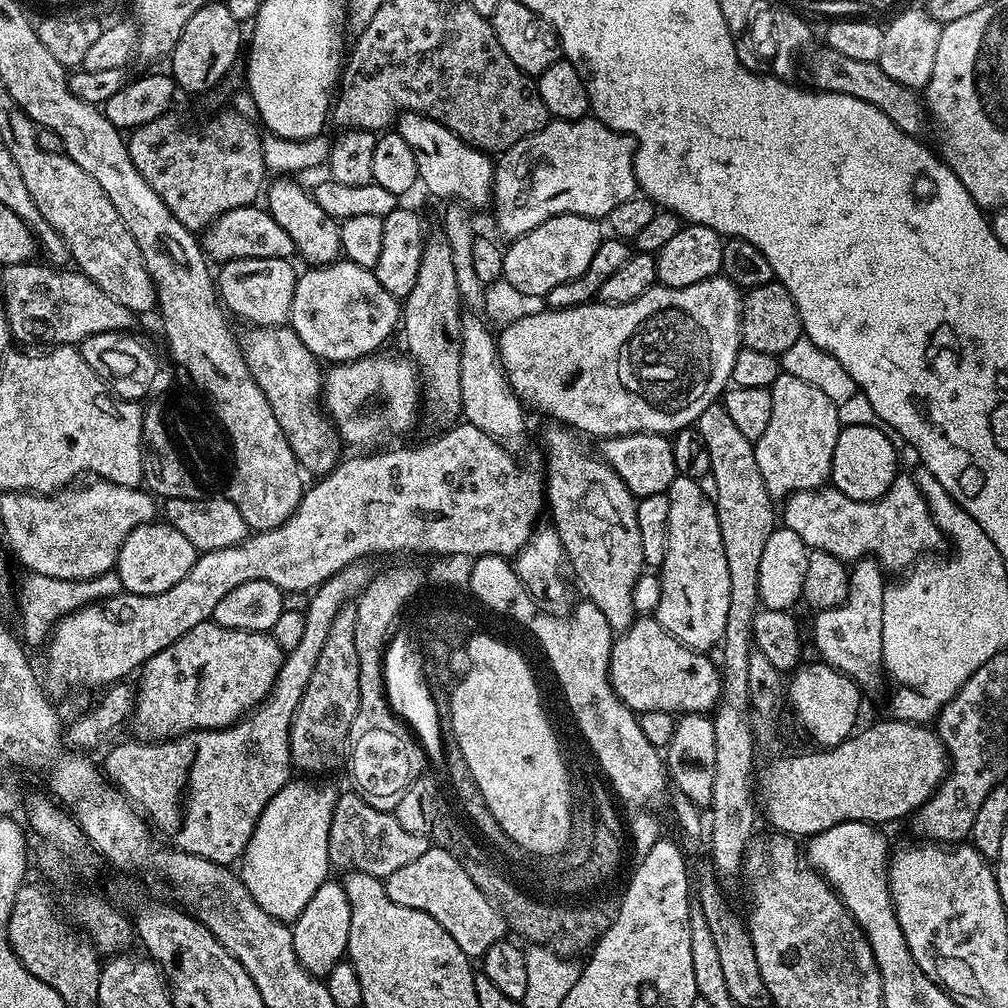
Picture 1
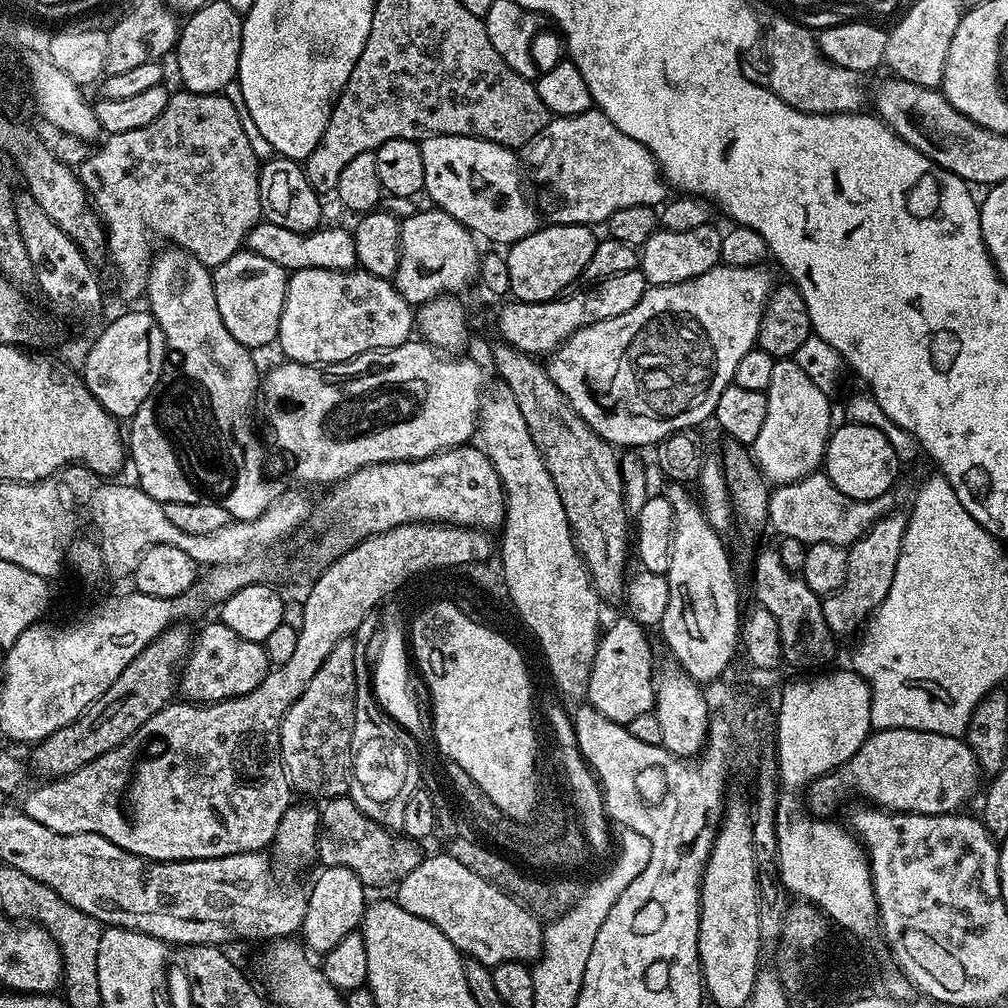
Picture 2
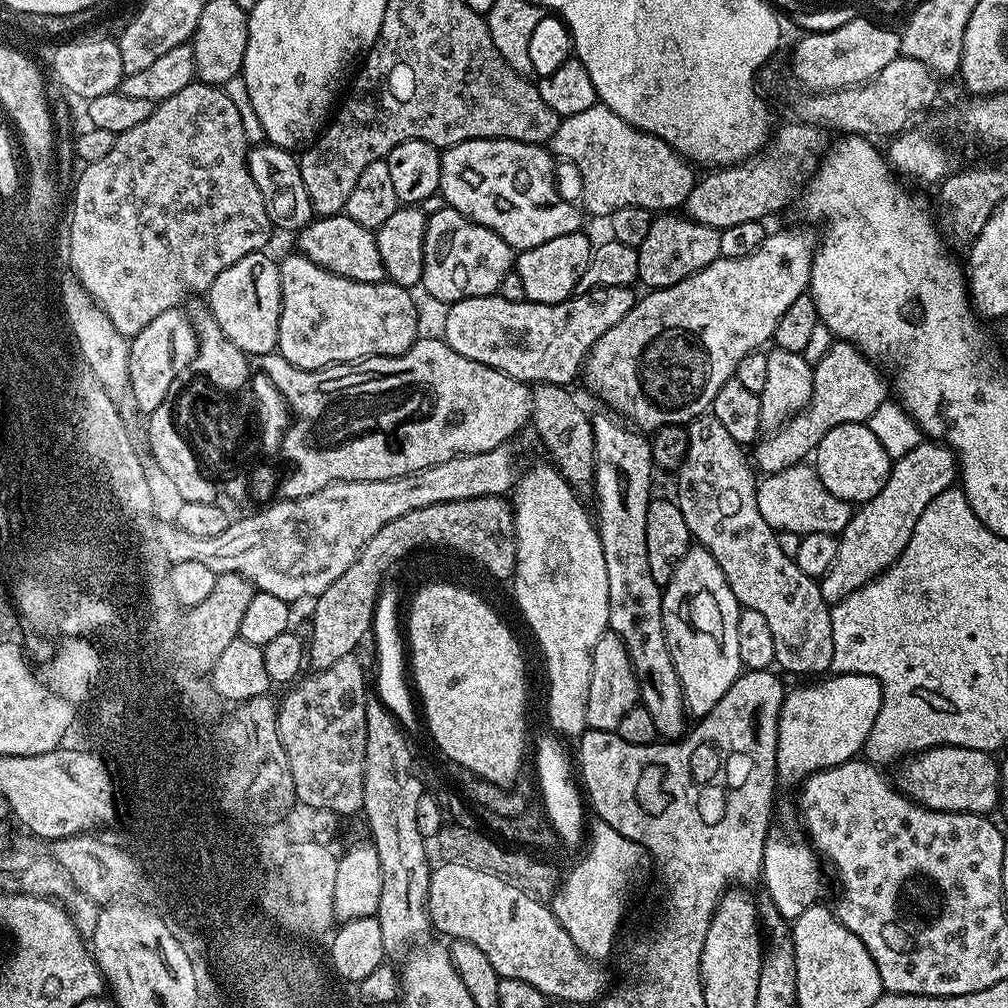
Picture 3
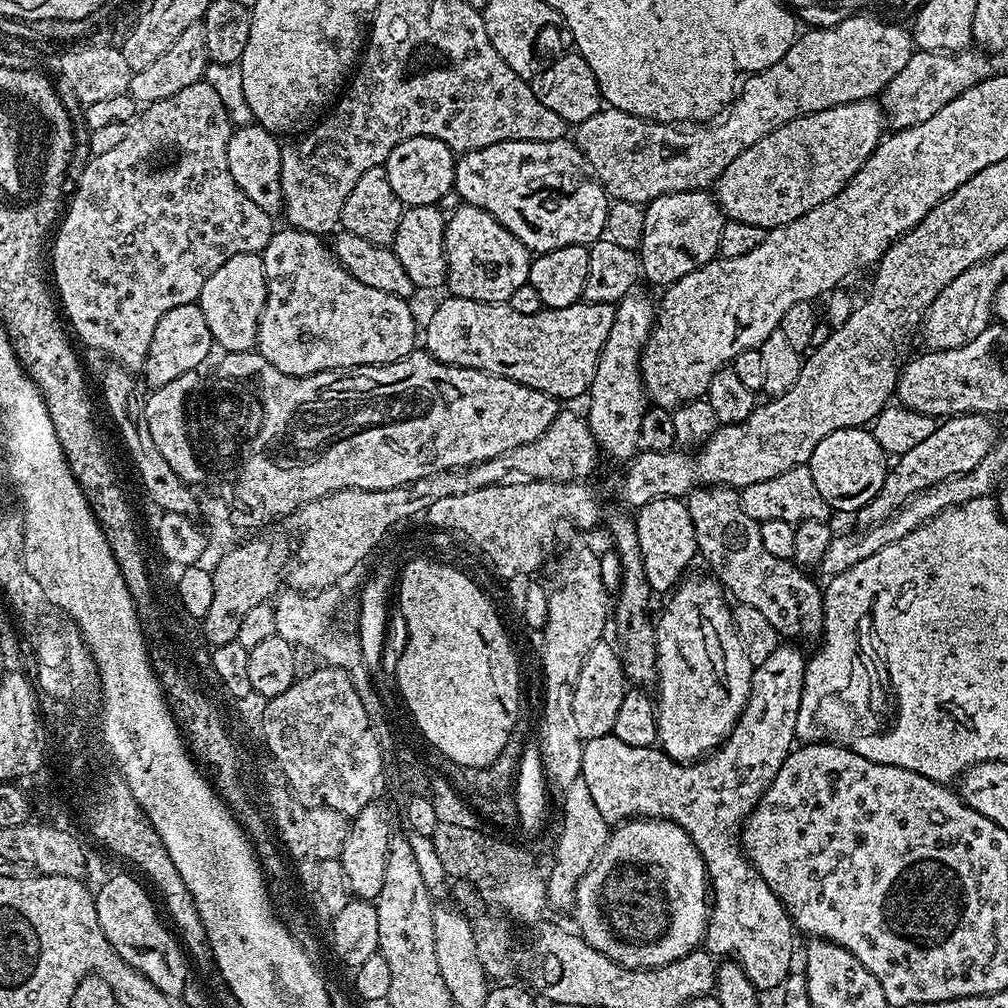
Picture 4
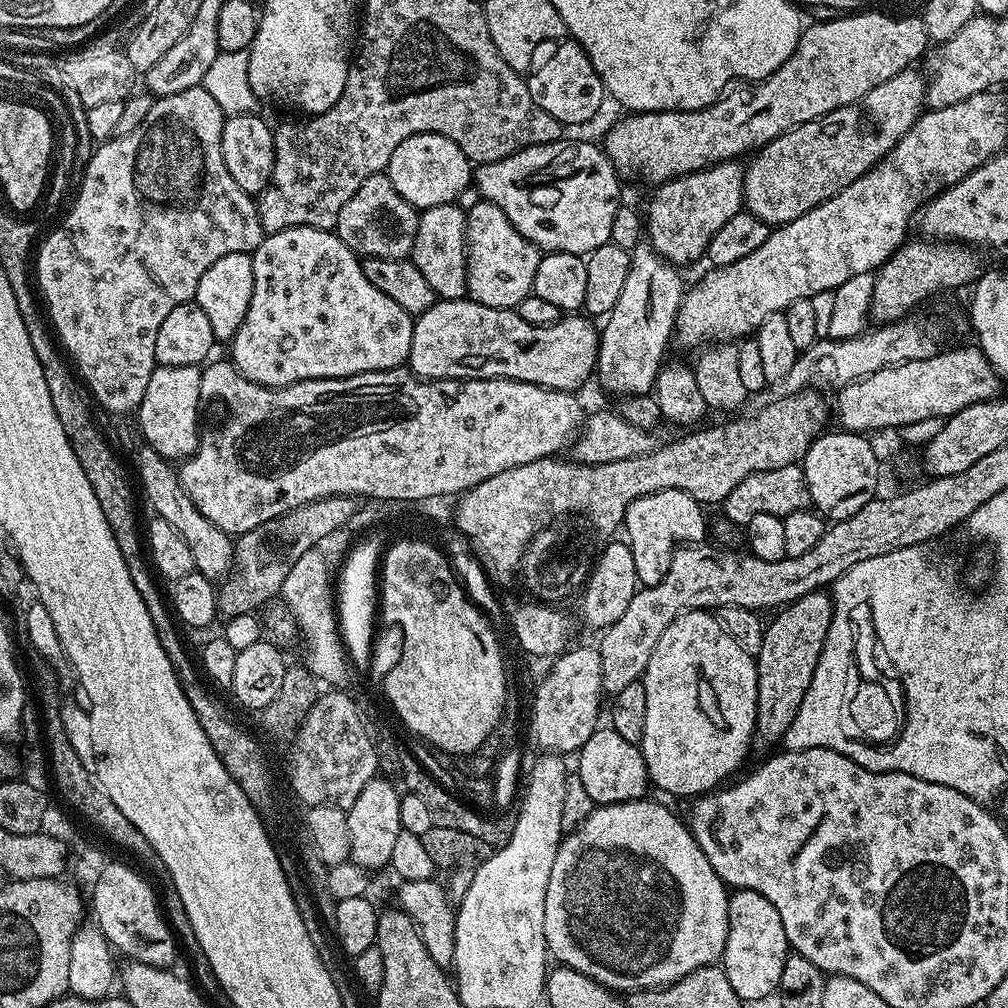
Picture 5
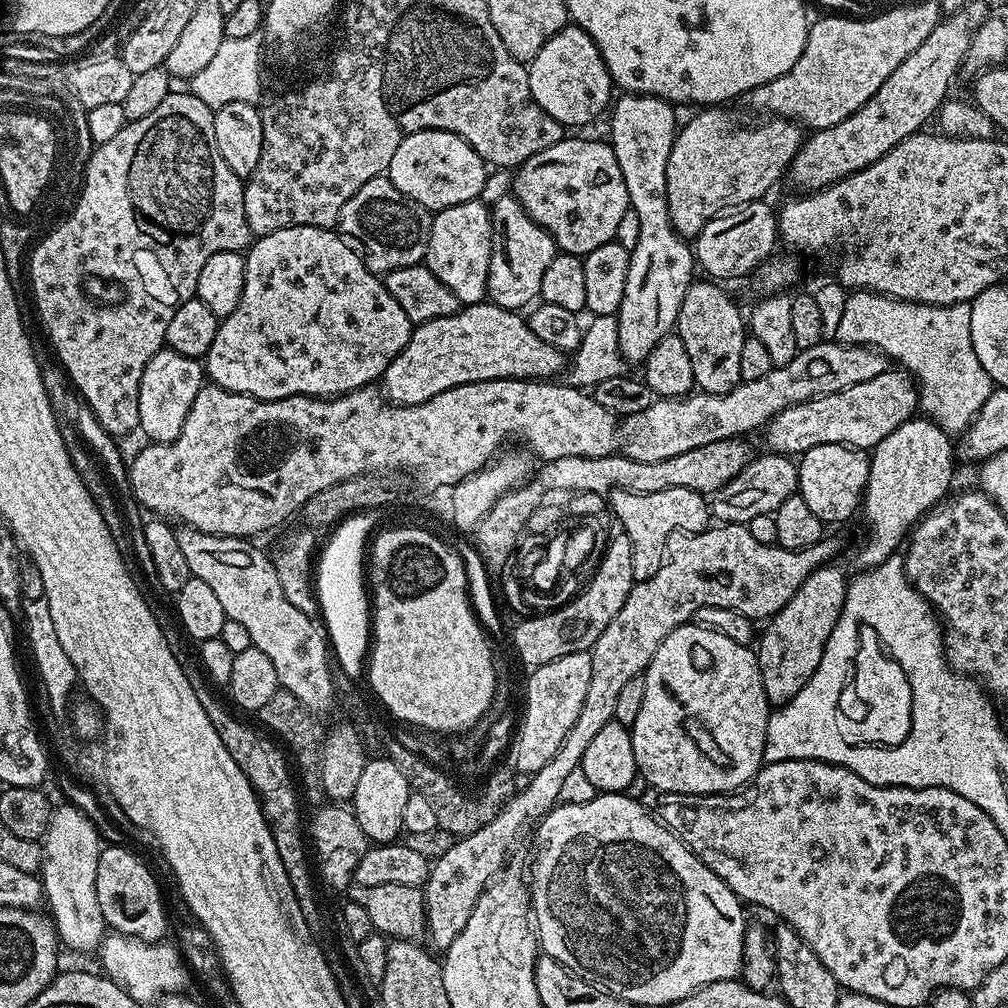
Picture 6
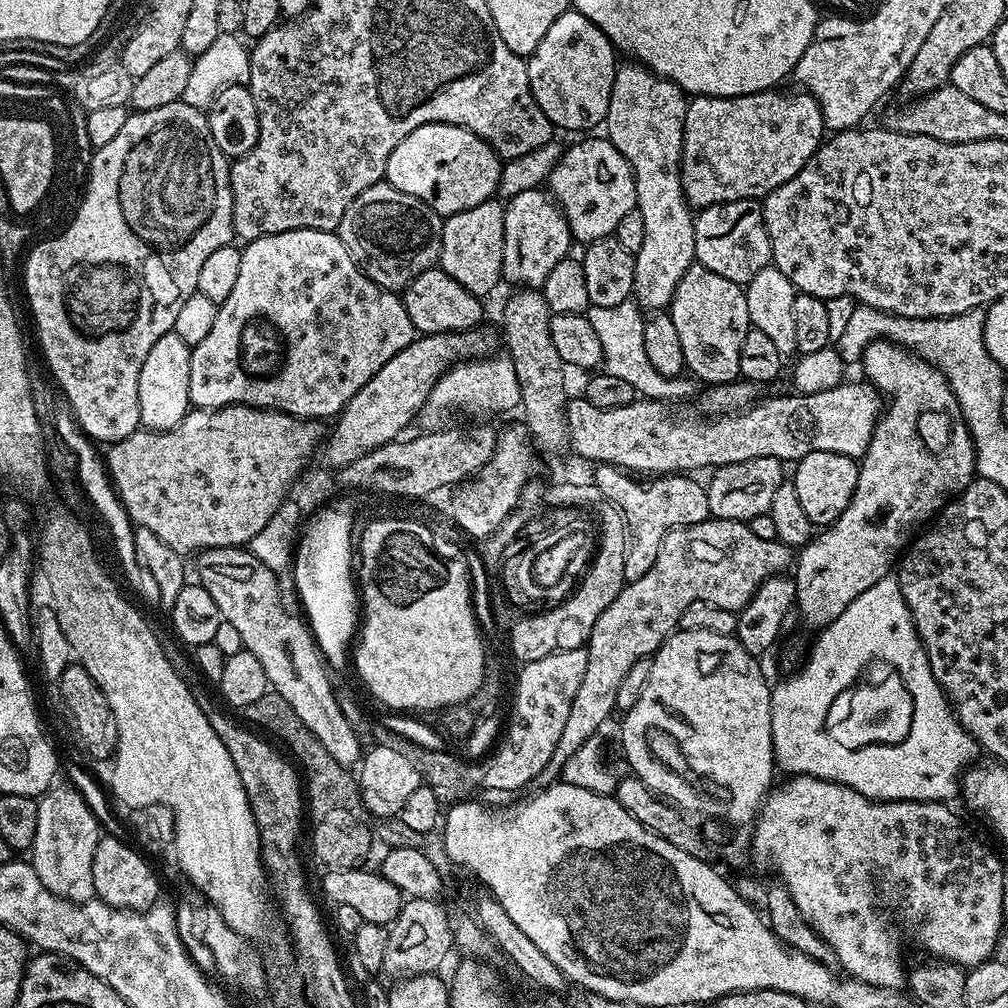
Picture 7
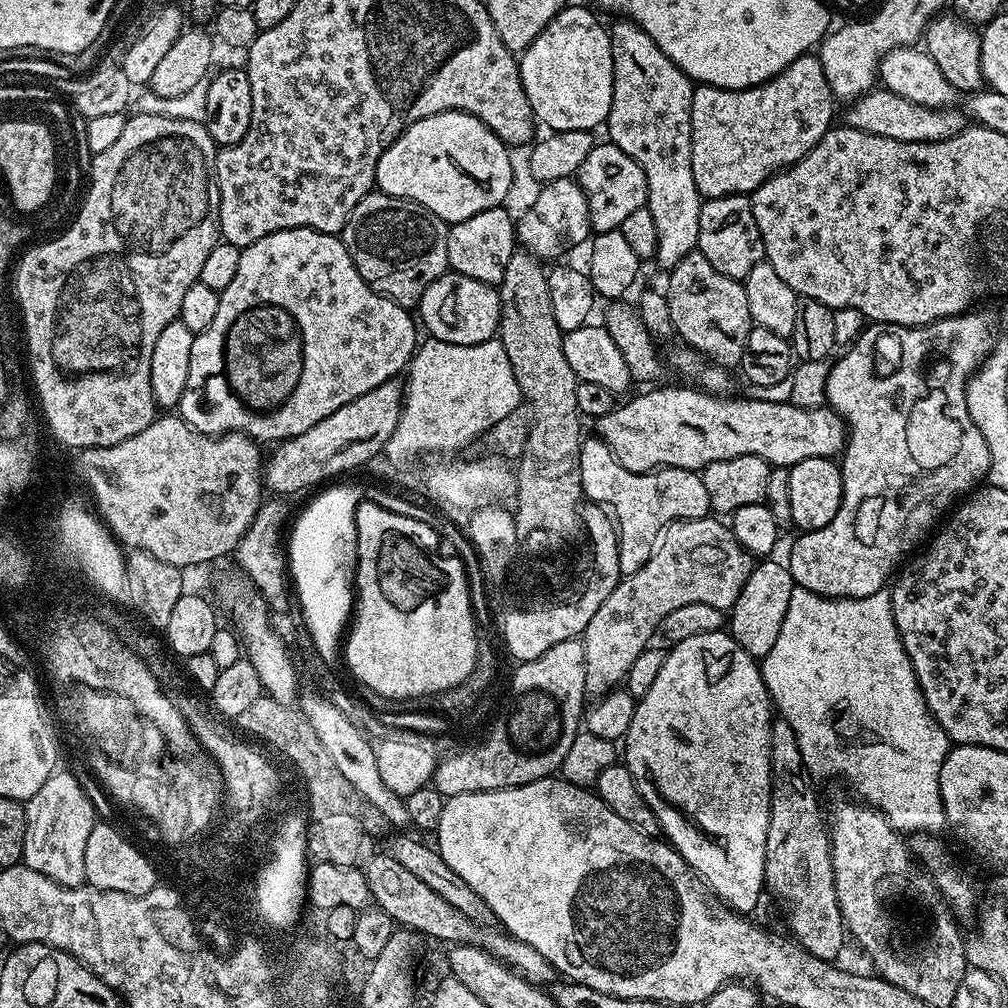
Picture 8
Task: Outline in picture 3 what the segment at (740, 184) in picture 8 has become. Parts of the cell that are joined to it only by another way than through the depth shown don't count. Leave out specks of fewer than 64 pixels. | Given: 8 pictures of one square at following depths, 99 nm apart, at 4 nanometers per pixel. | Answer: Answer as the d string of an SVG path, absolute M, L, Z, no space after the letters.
M660 214L653 219L650 234L646 234L646 242L642 242L638 249L639 283L645 284L648 290L669 288L710 266L710 262L720 257L720 234L717 229L689 220L683 214Z

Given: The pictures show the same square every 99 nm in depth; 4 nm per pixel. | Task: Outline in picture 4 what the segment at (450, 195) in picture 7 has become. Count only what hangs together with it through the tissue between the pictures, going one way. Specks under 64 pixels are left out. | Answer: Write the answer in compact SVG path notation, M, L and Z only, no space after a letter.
M415 136L406 138L394 150L390 150L382 167L390 178L390 187L398 194L401 204L405 206L439 205L440 199L453 191L456 183L457 153L453 152L446 142L433 136Z

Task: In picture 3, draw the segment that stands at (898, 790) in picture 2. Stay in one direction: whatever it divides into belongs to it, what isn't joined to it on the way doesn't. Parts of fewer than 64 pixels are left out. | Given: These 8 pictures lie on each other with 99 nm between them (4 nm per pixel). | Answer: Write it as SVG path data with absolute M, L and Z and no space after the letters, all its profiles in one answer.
M942 746L917 752L903 761L898 787L913 802L935 812L992 814L1000 803L1000 766L989 753L962 746Z

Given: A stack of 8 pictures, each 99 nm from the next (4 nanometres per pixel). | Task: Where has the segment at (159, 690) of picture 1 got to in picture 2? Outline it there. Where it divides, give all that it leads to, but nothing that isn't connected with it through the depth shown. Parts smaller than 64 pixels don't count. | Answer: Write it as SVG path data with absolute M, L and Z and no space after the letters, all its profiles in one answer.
M219 622L208 624L199 633L195 633L191 649L178 672L178 688L182 693L185 692L189 701L202 704L215 704L218 700L233 700L242 694L250 694L250 690L254 690L254 686L258 686L262 682L262 678L266 678L266 674L270 670L268 655L264 649L263 643L258 640L247 640L238 634L234 634L234 630L230 630L230 626Z

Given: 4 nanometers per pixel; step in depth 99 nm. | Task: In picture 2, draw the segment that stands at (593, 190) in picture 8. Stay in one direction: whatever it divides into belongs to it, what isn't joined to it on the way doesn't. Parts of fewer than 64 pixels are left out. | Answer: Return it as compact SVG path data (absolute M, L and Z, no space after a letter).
M426 136L419 141L422 154L424 174L424 192L429 196L435 207L441 208L450 218L462 222L469 232L475 234L481 241L489 240L489 245L511 246L526 234L536 231L541 227L542 219L536 213L534 205L528 201L524 193L524 176L520 173L522 160L511 148L503 148L489 140L480 140L476 136Z

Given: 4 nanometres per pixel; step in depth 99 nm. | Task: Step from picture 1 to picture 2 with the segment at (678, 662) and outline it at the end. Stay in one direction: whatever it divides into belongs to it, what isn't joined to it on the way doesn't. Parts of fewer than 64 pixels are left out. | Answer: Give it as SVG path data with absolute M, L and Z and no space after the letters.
M622 614L612 625L603 629L596 641L596 653L588 679L587 703L598 714L606 714L610 722L627 726L638 714L646 714L656 707L656 681L652 664L652 644L646 628Z

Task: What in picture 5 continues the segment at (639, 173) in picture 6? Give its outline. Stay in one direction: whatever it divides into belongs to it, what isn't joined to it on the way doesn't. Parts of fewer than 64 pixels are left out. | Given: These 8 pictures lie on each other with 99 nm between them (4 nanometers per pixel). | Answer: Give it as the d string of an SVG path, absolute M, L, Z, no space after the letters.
M642 242L632 249L630 274L626 274L626 283L622 286L622 294L618 302L614 302L614 310L608 313L600 332L600 348L596 351L595 379L608 392L620 392L629 396L647 396L656 387L656 376L665 363L664 351L668 348L668 340L673 339L676 326L676 315L680 302L684 299L686 284L680 281L677 265L669 264L652 249L652 245Z

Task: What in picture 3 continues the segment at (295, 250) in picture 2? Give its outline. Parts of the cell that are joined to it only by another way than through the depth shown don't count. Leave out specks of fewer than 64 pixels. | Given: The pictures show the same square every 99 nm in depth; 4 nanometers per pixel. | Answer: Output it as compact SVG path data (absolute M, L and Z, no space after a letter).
M322 216L313 218L306 227L295 233L294 240L299 255L310 258L322 270L350 278L354 282L381 283L385 279L382 258L378 255L378 246L373 229L358 226L354 218L345 216Z

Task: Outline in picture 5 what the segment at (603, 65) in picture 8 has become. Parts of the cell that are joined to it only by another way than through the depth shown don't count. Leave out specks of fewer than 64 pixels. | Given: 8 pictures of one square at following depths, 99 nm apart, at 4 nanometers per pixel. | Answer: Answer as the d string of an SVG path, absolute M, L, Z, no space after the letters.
M565 38L555 45L556 48L544 61L539 61L538 67L527 77L528 89L546 110L560 124L571 126L571 124L584 124L587 120L592 120L596 116L596 111L603 106L606 101L606 93L586 50L582 45L577 44L571 38Z

